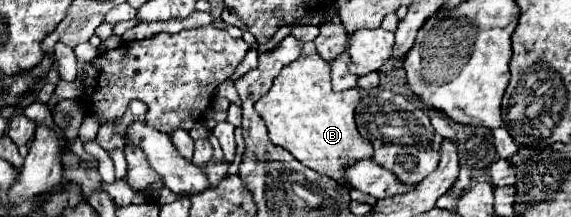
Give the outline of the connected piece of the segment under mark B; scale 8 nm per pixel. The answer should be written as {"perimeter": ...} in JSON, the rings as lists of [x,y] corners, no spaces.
{"perimeter":[[[318,52],[302,54],[296,62],[286,66],[272,82],[272,88],[258,98],[256,112],[262,116],[270,140],[286,148],[304,166],[330,176],[344,184],[342,168],[356,160],[372,158],[372,144],[360,136],[354,110],[358,106],[358,90],[334,92],[330,84],[330,64]]]}

